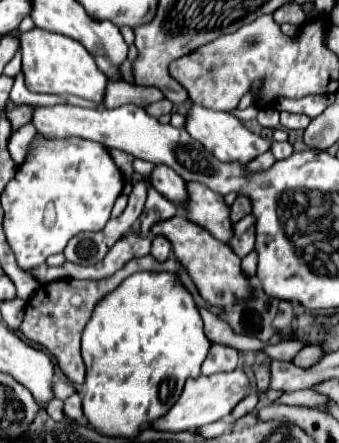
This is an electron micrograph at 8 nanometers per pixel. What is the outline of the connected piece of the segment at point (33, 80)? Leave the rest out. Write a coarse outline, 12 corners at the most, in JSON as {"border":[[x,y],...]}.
{"border":[[34,28],[20,36],[30,92],[104,108],[108,78],[80,42]]}

